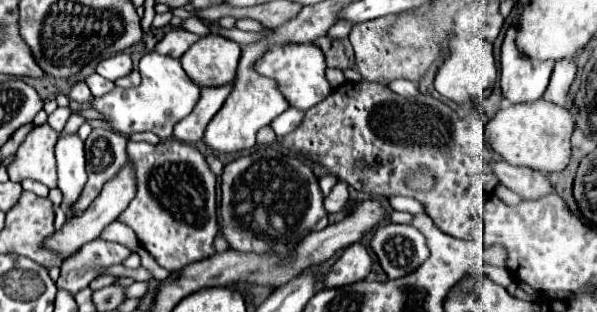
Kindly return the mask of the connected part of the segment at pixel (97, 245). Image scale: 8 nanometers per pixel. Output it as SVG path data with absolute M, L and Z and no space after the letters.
M93 240L81 246L79 252L63 260L61 276L57 280L57 288L65 288L71 294L87 288L91 280L95 280L105 268L121 264L131 252L115 242L107 240Z

